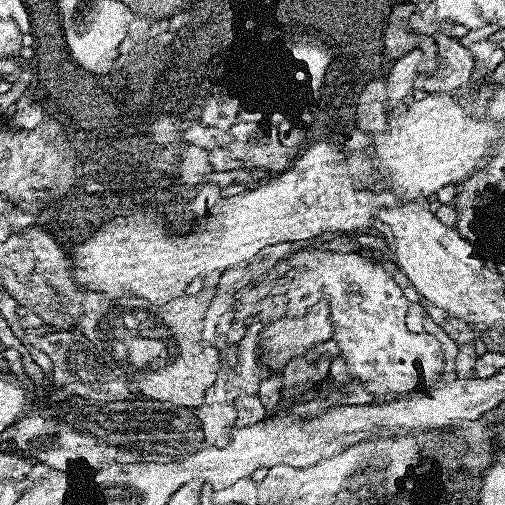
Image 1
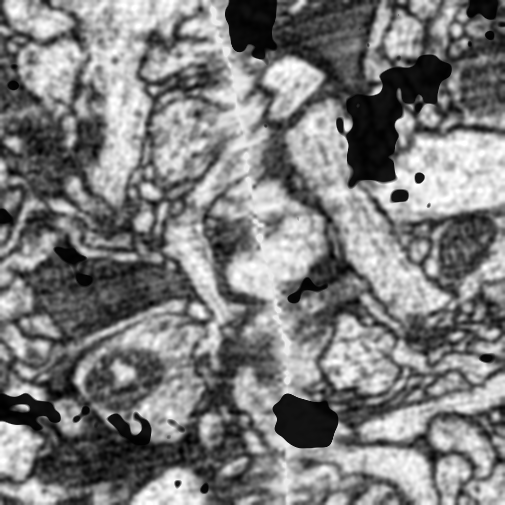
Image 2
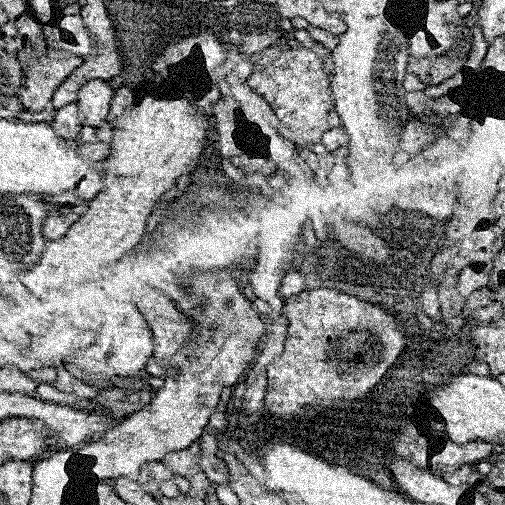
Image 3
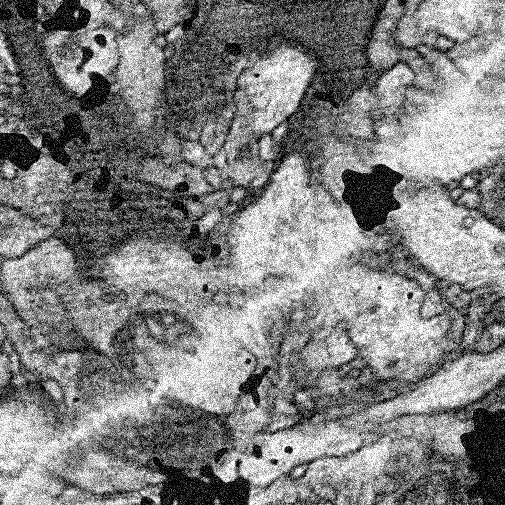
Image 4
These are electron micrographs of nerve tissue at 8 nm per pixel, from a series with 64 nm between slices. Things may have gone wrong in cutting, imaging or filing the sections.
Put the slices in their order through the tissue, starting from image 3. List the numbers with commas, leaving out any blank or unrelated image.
3, 2, 4, 1

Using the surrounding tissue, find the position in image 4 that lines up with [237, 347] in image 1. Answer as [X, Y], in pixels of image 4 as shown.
[272, 360]

